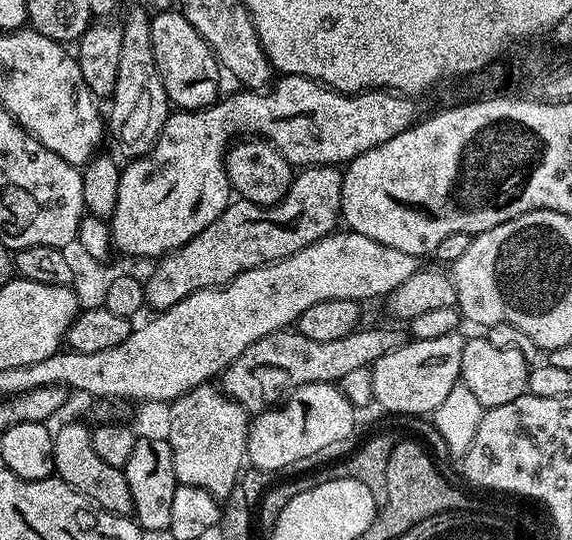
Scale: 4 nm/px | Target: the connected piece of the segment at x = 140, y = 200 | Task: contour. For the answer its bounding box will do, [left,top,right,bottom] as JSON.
[109,73,421,261]

